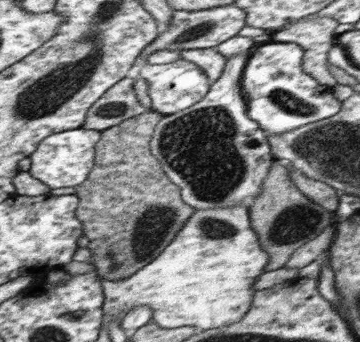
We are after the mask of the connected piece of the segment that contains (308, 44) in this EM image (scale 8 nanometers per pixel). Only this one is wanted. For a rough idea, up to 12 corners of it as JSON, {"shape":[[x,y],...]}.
{"shape":[[316,17],[272,32],[270,40],[301,44],[305,72],[335,88],[327,52],[337,20]]}

